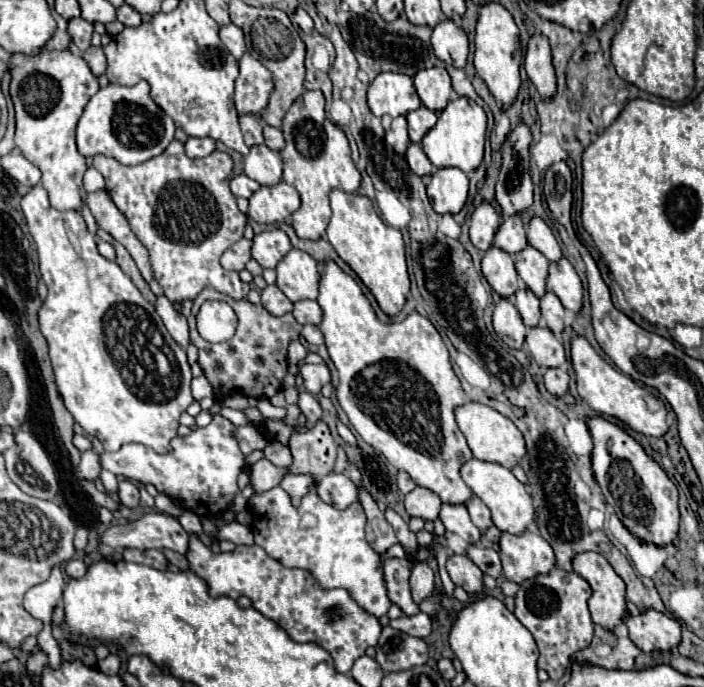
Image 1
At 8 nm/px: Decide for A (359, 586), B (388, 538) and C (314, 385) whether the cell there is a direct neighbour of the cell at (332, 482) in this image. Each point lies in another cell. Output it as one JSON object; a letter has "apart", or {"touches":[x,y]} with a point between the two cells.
{"A":{"touches":[330,503]},"B":{"touches":[354,485]},"C":"apart"}

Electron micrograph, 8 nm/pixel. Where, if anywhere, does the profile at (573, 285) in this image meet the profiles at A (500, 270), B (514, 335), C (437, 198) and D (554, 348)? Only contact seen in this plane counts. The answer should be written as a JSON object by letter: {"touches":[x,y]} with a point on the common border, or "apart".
{"A":"apart","B":"apart","C":"apart","D":"apart"}

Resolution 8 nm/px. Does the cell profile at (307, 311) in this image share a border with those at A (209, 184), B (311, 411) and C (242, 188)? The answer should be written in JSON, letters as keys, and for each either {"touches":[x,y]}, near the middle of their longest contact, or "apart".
{"A":"apart","B":"apart","C":"apart"}

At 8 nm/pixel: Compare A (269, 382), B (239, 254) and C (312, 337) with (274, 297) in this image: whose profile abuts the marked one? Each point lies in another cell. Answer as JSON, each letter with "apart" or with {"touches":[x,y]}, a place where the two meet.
{"A":{"touches":[271,313]},"B":"apart","C":"apart"}

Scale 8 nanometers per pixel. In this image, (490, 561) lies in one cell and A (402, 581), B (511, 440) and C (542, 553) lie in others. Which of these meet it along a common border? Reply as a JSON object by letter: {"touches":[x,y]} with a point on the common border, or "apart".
{"A":"apart","B":"apart","C":{"touches":[500,562]}}

